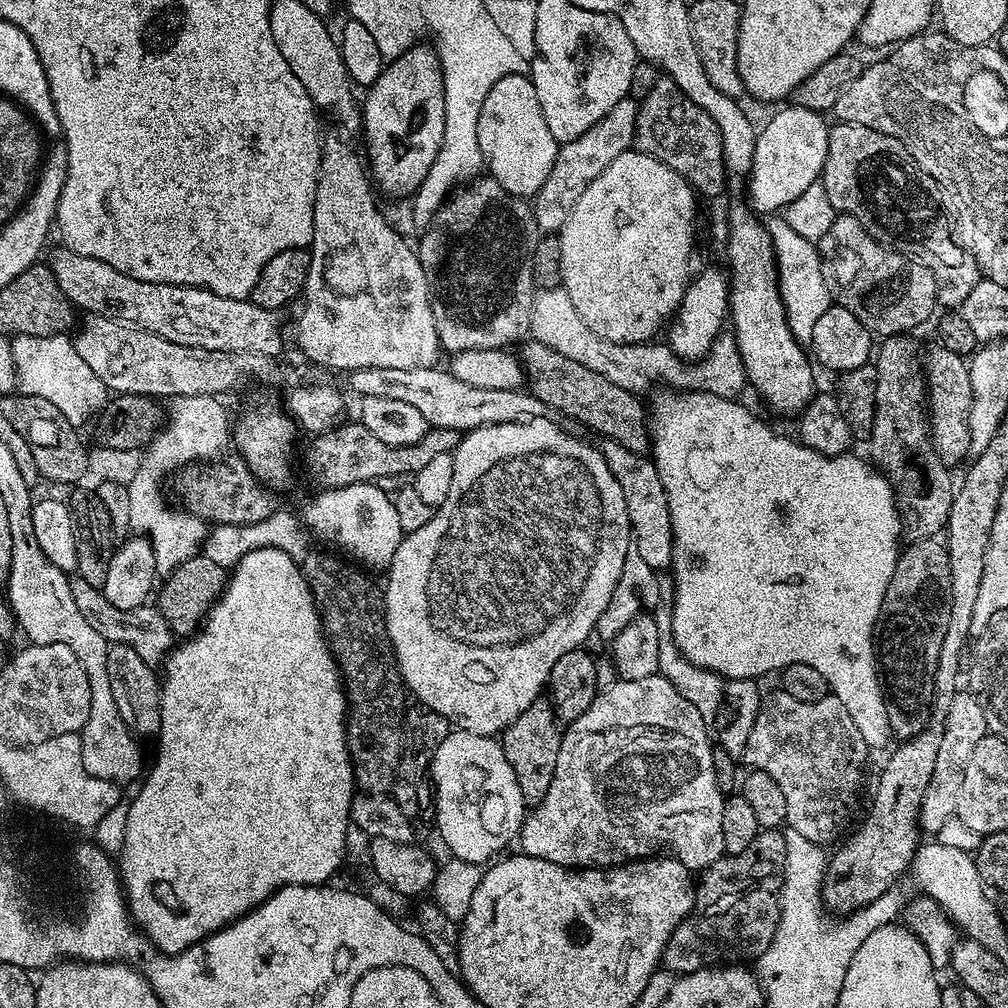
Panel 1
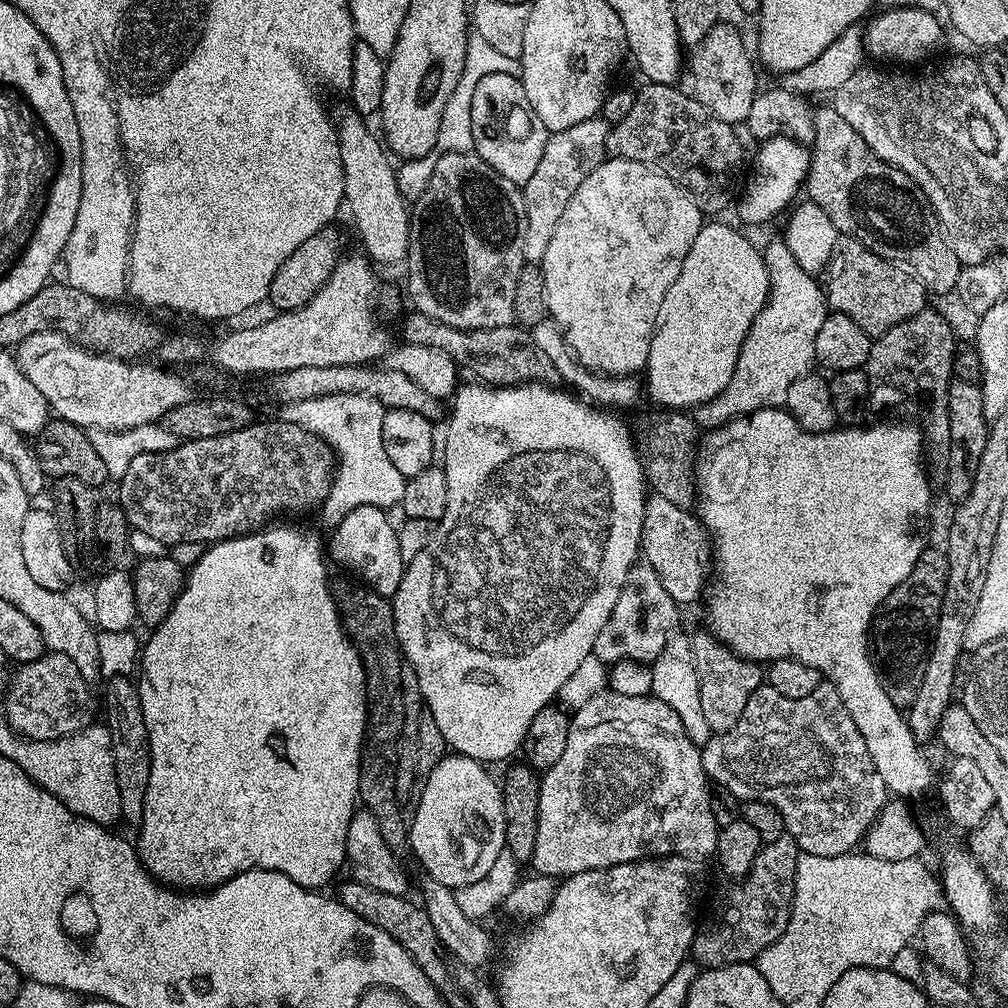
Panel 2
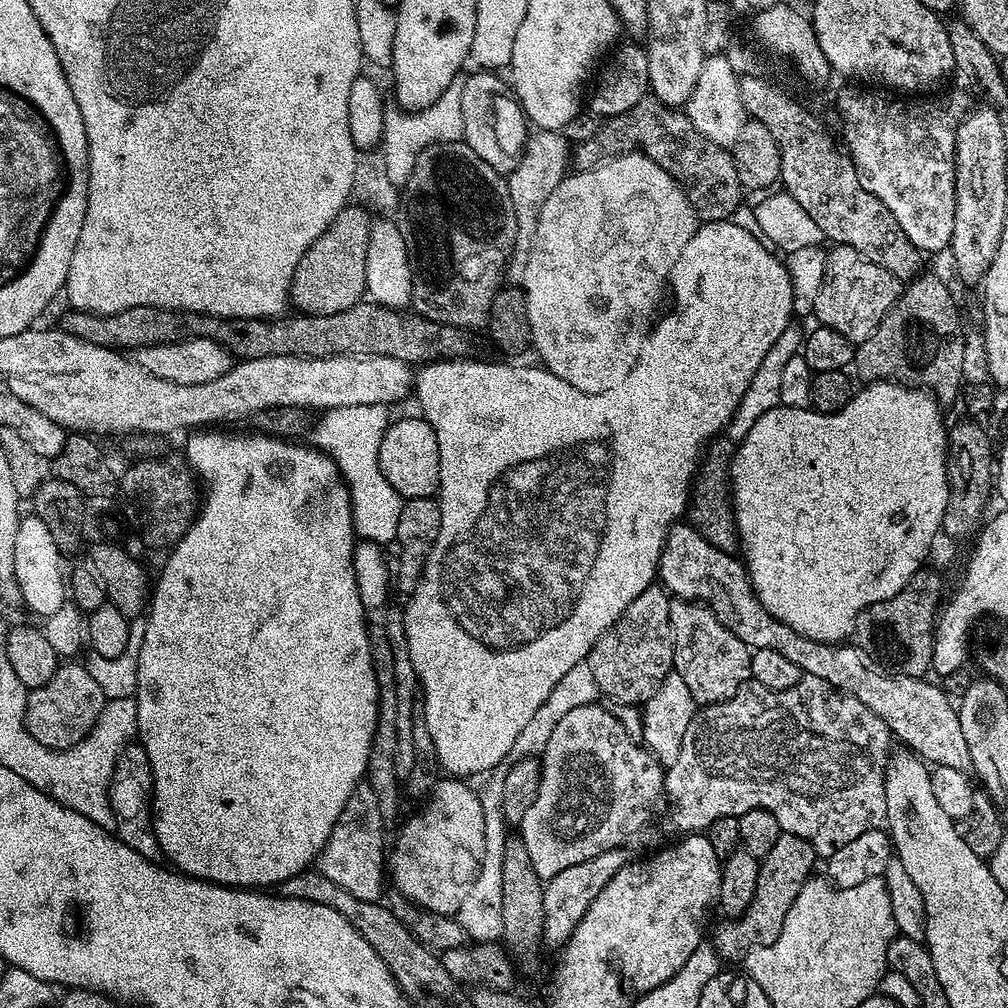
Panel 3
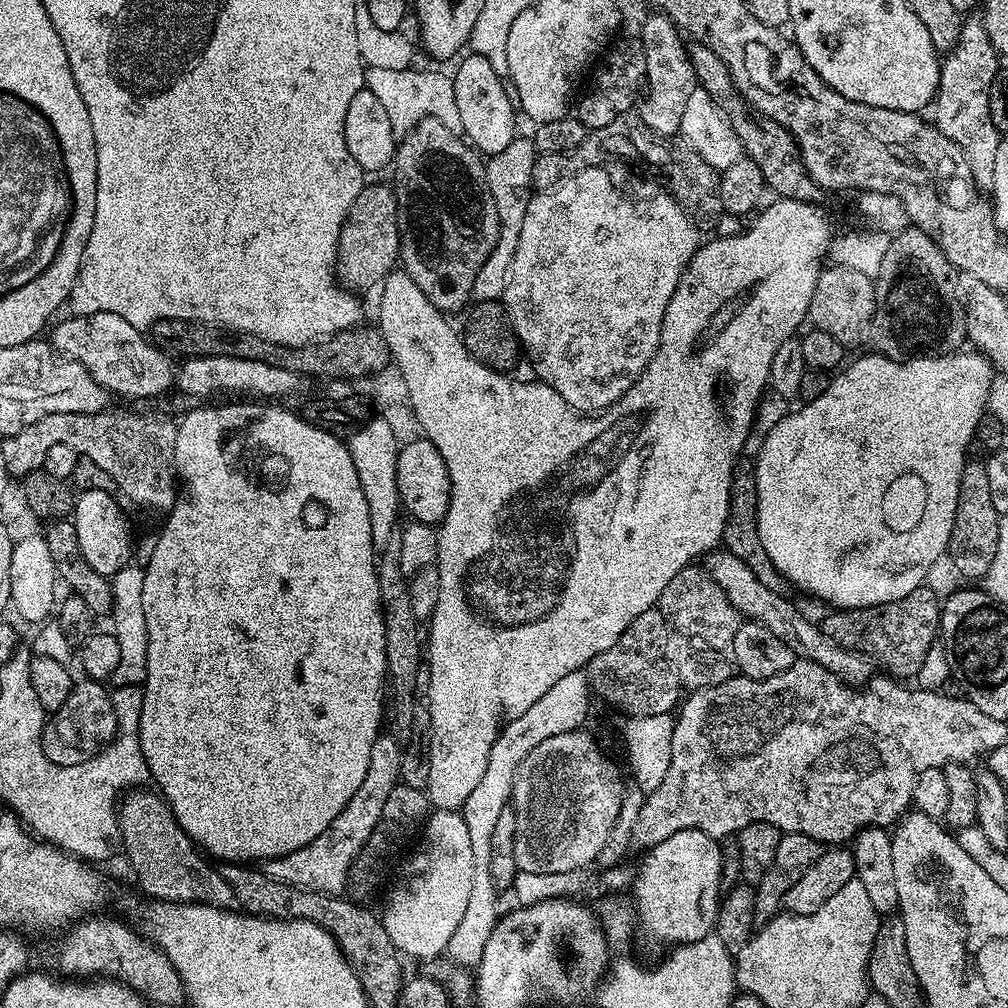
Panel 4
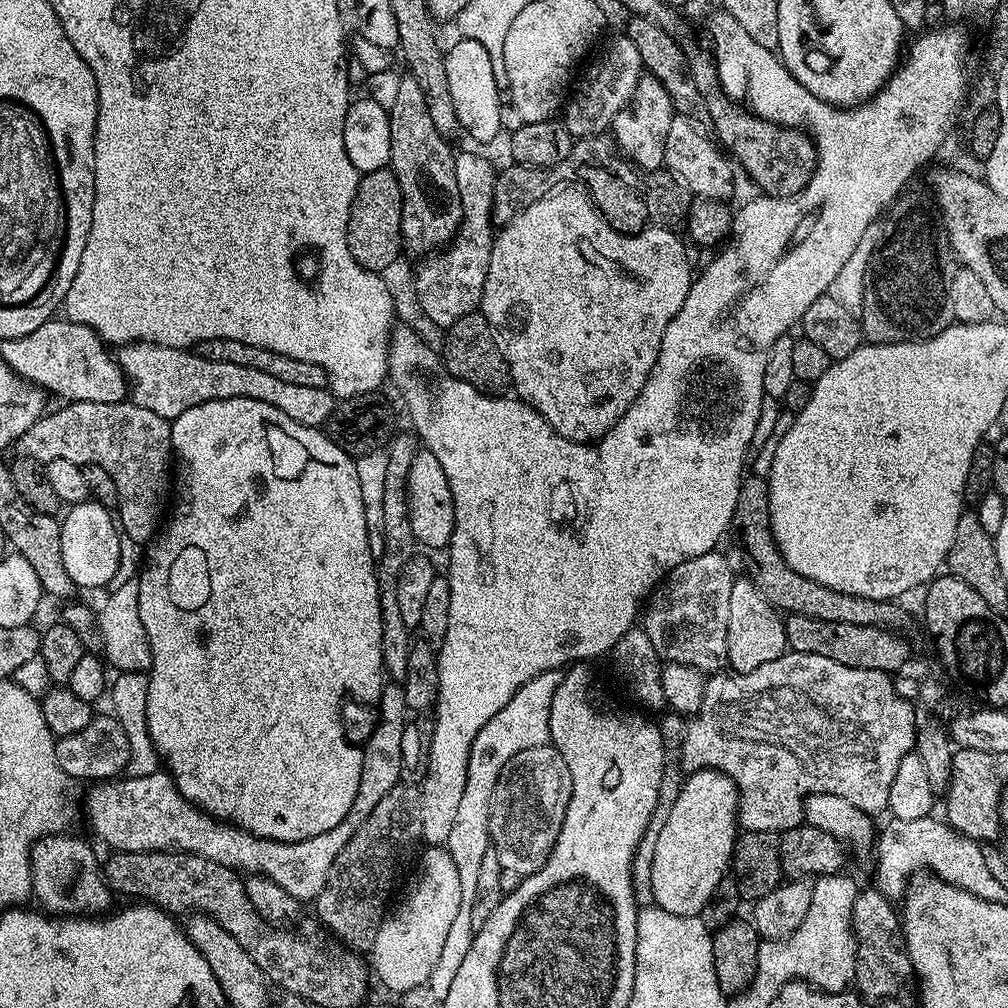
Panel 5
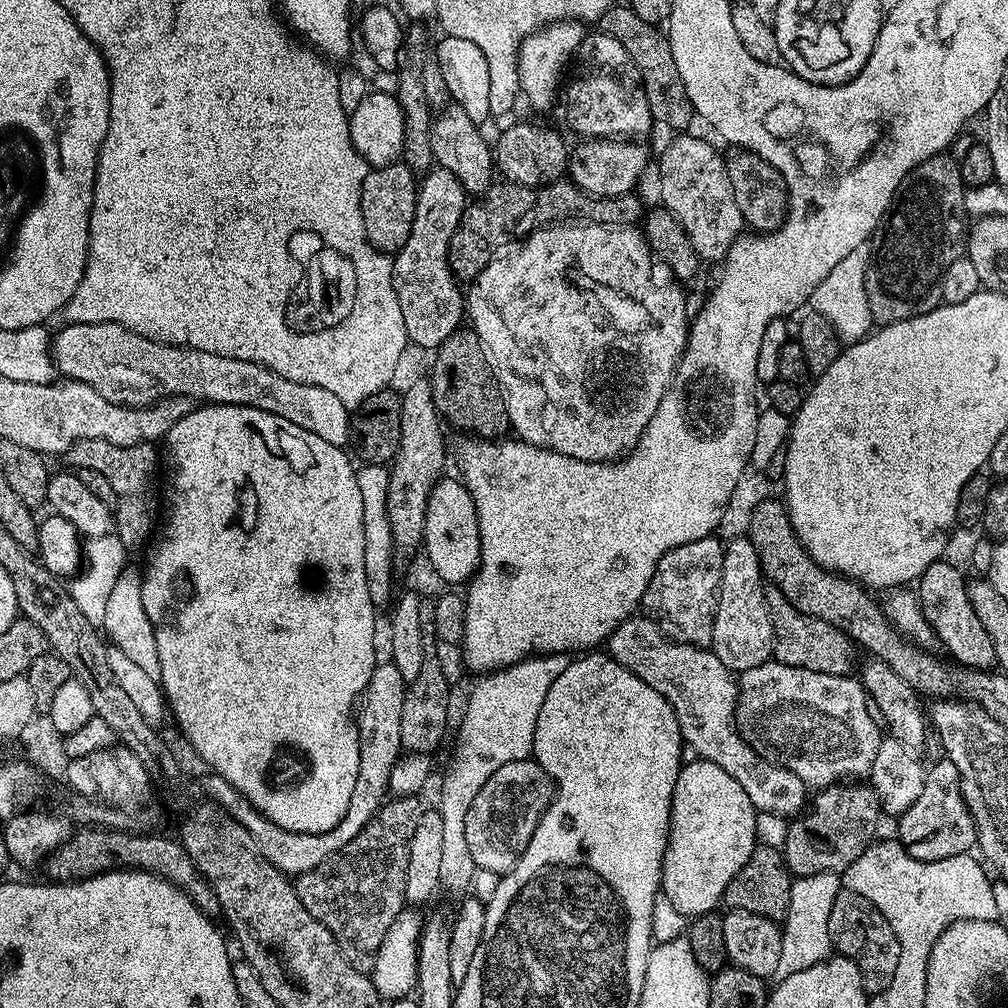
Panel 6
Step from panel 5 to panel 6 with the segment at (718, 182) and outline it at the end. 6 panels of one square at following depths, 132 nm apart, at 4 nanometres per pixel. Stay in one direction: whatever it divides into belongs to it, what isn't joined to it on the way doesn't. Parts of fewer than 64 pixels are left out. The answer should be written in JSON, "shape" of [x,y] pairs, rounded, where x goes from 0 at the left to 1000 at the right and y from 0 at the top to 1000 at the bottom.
{"shape":[[[671,133],[667,140],[659,147],[659,152],[655,155],[655,198],[654,201],[662,206],[663,211],[671,217],[677,224],[677,228],[685,236],[685,240],[688,244],[690,253],[694,255],[695,259],[702,260],[702,258],[717,259],[722,253],[722,246],[730,239],[730,235],[739,229],[740,223],[736,216],[736,208],[732,208],[732,204],[728,200],[728,192],[724,185],[724,177],[720,177],[720,165],[718,164],[718,156],[715,148],[710,148],[708,144],[702,139],[697,139],[694,135],[679,135],[683,133]]]}

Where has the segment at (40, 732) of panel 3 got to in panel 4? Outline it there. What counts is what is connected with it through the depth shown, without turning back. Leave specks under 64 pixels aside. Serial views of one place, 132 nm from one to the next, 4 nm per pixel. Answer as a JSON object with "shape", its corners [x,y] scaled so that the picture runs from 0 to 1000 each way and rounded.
{"shape":[[[86,673],[72,678],[69,692],[58,700],[56,706],[45,713],[44,727],[40,735],[44,750],[58,760],[73,760],[98,748],[115,731],[115,705],[111,699],[111,688],[98,675]]]}

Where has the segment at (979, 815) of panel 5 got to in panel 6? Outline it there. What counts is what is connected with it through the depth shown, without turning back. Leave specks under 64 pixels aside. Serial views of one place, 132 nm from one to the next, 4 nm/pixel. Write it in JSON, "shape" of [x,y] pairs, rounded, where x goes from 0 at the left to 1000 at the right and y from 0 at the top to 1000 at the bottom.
{"shape":[[[933,752],[926,762],[920,763],[915,788],[898,806],[892,807],[892,836],[909,853],[934,853],[943,849],[955,849],[968,841],[968,817],[956,799],[952,786],[952,769],[939,752]]]}

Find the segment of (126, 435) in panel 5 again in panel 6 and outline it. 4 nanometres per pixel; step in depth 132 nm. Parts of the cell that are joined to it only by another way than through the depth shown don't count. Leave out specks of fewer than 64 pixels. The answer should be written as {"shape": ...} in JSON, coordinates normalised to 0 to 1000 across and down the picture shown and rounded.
{"shape":[[[78,437],[70,440],[65,449],[65,455],[72,460],[68,460],[72,465],[97,466],[97,470],[105,470],[109,482],[113,482],[113,490],[115,491],[113,530],[121,538],[121,542],[128,546],[139,543],[142,545],[148,539],[157,520],[155,507],[158,504],[160,507],[161,504],[161,496],[155,493],[155,448],[153,445],[154,443],[151,440],[134,440],[126,444],[125,442],[113,442],[109,438],[101,438],[100,437]]]}

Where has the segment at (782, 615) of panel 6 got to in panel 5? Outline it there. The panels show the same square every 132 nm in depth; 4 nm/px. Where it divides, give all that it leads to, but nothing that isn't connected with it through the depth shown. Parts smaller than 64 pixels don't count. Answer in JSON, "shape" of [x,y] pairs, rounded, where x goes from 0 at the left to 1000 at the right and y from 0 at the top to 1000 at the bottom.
{"shape":[[[783,610],[778,615],[778,624],[782,634],[782,643],[785,646],[815,649],[815,653],[827,653],[827,657],[835,657],[835,661],[847,661],[848,663],[889,669],[903,655],[901,639],[893,632],[896,630],[866,619],[815,617],[815,613]]]}

